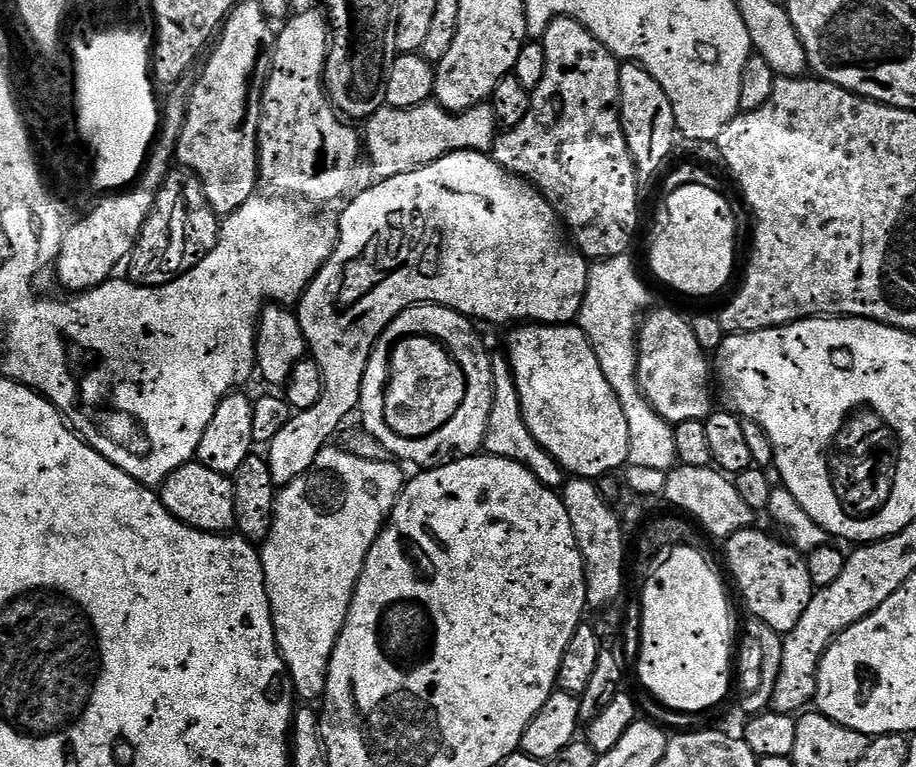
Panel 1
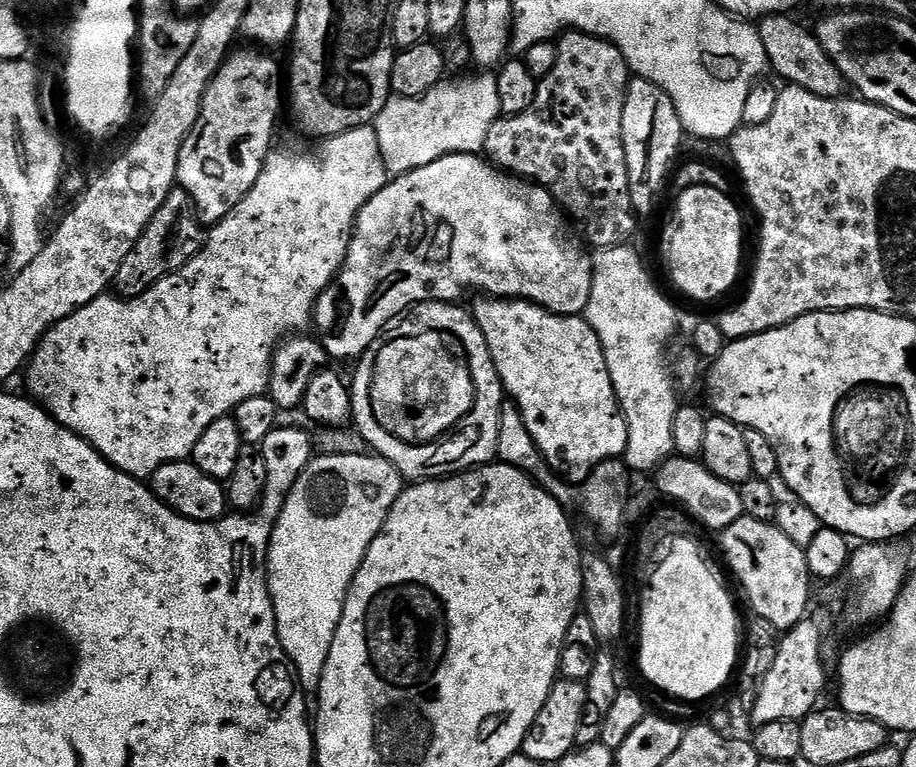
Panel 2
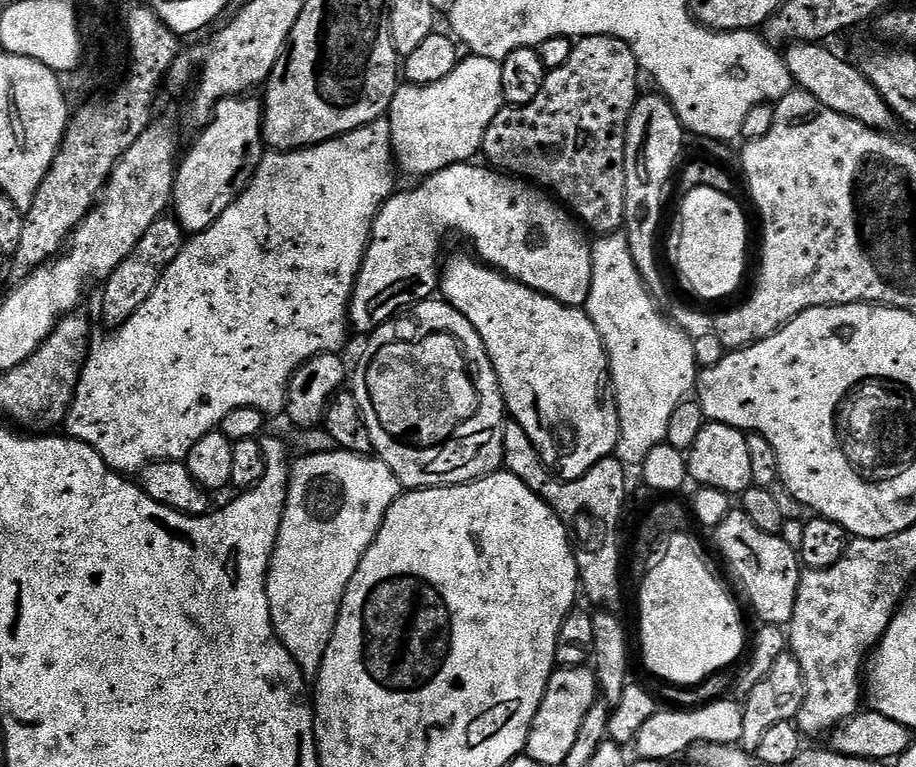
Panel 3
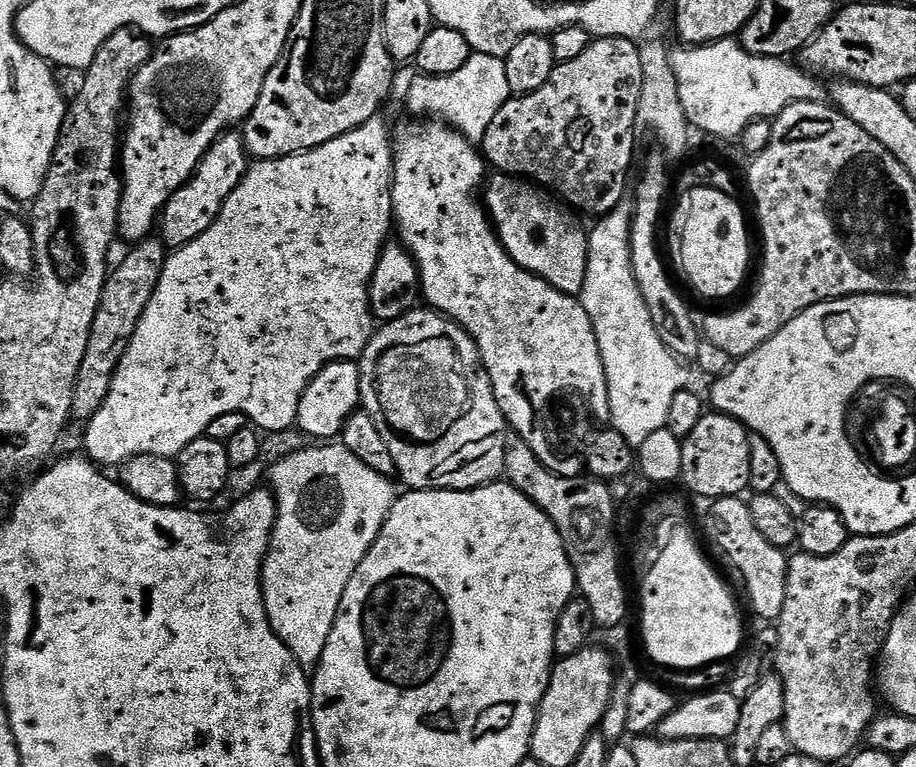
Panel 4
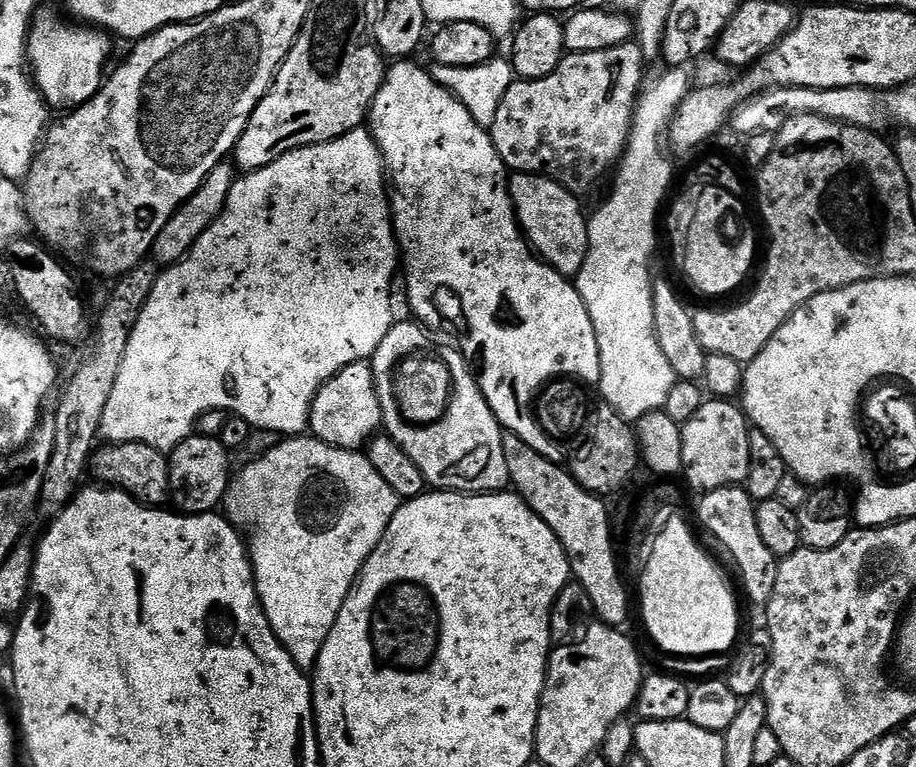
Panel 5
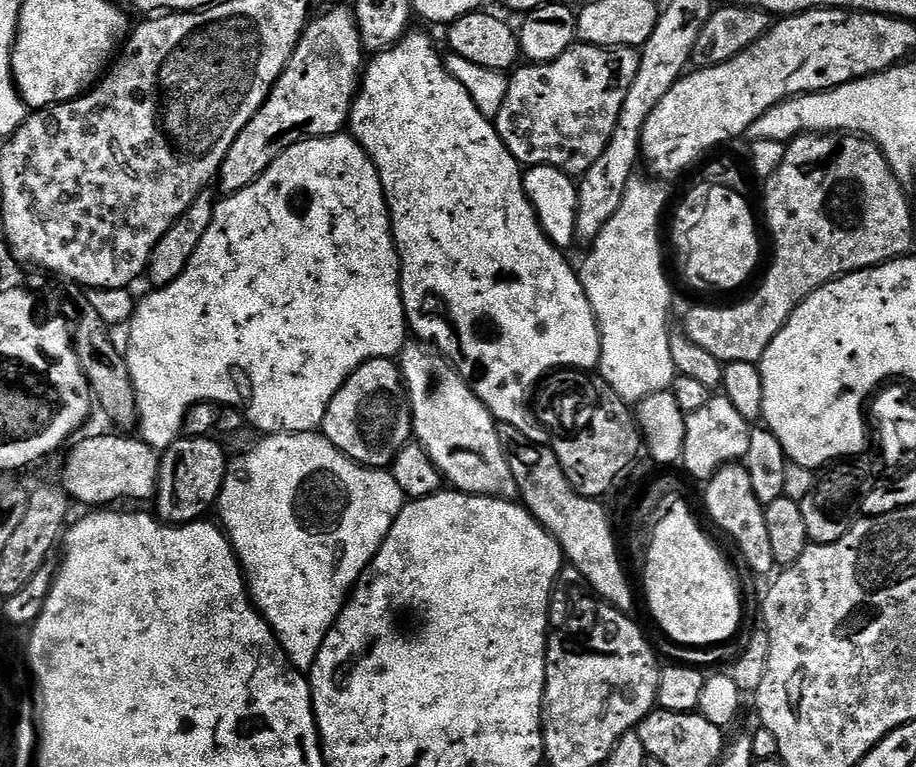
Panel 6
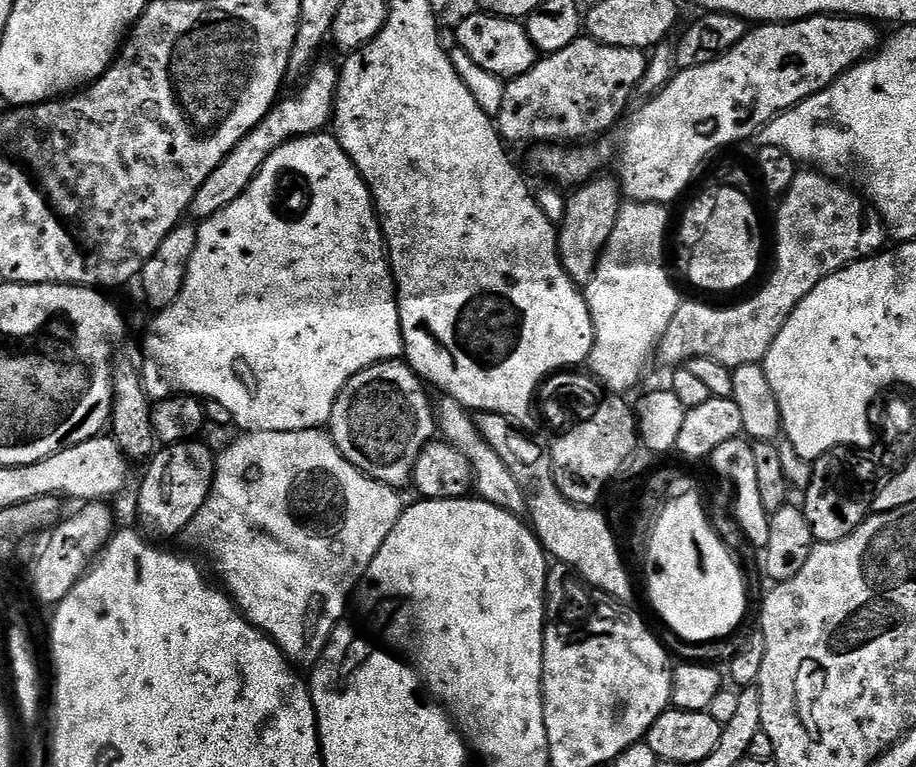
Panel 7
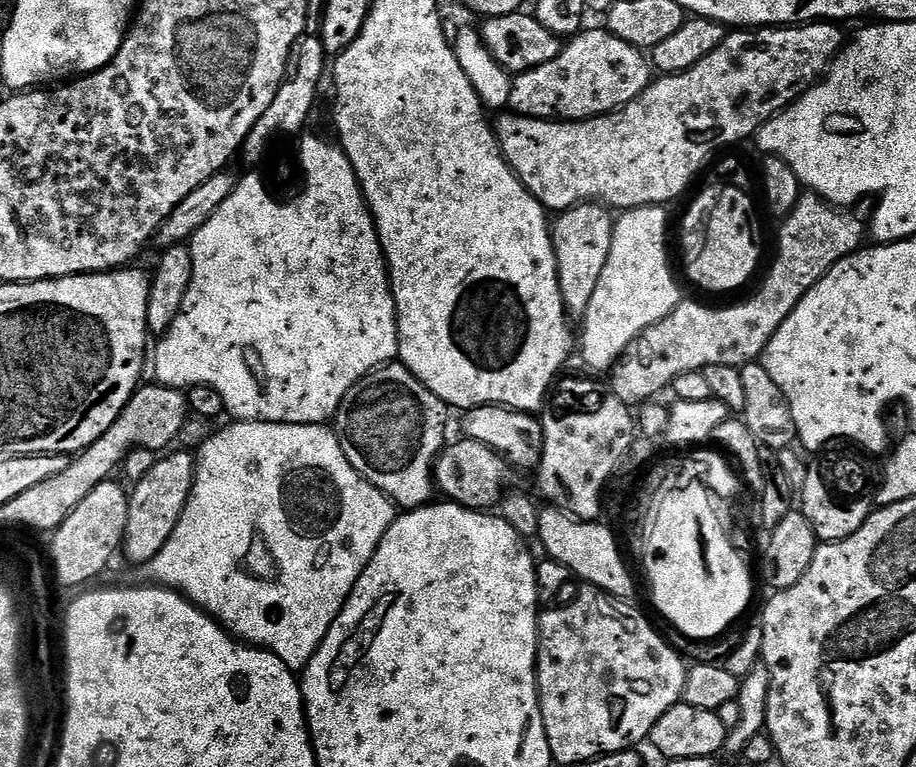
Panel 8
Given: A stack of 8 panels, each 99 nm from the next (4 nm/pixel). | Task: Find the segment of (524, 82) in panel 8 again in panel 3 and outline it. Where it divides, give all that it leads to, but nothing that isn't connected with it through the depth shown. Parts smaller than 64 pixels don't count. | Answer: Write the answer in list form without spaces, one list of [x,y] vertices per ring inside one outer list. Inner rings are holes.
[[[613,36],[579,37],[573,43],[570,58],[549,71],[534,102],[500,109],[494,122],[490,122],[490,130],[486,130],[483,159],[505,174],[523,178],[555,194],[575,213],[581,225],[592,227],[596,234],[619,233],[624,227],[626,202],[626,134],[630,114],[642,92],[640,76],[640,63],[626,42]]]

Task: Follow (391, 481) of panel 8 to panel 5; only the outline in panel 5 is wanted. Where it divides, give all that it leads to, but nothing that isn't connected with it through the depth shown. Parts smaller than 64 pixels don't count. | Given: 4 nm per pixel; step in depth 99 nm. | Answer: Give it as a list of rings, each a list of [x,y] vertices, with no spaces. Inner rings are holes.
[[[363,360],[346,366],[320,387],[312,403],[308,427],[311,435],[323,444],[355,452],[363,449],[381,431],[383,422],[372,365]]]

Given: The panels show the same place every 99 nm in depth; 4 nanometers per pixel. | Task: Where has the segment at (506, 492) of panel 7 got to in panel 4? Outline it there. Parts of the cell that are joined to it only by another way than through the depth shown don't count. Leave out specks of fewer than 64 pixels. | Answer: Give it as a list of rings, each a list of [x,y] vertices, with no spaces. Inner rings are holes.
[[[416,306],[402,316],[389,319],[385,328],[377,327],[372,340],[366,346],[363,356],[358,363],[360,366],[360,403],[363,411],[378,426],[378,434],[386,441],[386,447],[394,458],[396,476],[404,479],[404,488],[408,490],[423,490],[426,488],[448,488],[451,492],[465,492],[468,488],[481,488],[484,484],[491,484],[501,479],[504,470],[504,434],[506,421],[498,402],[494,398],[492,383],[484,364],[480,361],[480,352],[476,348],[472,335],[464,331],[460,325],[441,316],[435,310],[424,306]]]

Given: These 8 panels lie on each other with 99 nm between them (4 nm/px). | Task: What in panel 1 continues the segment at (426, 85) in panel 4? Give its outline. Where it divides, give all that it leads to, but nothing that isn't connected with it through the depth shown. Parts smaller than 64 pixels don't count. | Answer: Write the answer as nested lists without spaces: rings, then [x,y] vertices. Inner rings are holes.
[[[429,102],[413,108],[382,107],[369,116],[366,121],[366,160],[372,163],[372,168],[379,179],[394,178],[398,174],[406,174],[418,170],[427,164],[433,164],[438,158],[448,156],[451,152],[482,152],[491,153],[492,146],[498,135],[496,115],[492,113],[487,103],[479,104],[465,112],[448,112],[441,104]]]

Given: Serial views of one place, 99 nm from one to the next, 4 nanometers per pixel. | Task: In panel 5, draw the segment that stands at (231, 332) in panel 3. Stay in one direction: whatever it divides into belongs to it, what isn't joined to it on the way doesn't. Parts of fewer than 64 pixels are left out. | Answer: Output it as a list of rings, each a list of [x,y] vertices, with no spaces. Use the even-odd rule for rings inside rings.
[[[361,126],[350,130],[325,144],[311,144],[305,148],[295,148],[286,154],[282,154],[274,162],[270,162],[270,166],[262,166],[258,170],[241,175],[236,179],[230,190],[230,198],[224,203],[224,211],[221,212],[220,217],[204,231],[202,238],[198,238],[198,242],[194,242],[192,249],[179,262],[165,267],[157,275],[154,290],[150,290],[150,298],[146,302],[146,306],[142,306],[142,314],[138,314],[138,322],[130,334],[130,342],[126,346],[126,354],[122,358],[122,366],[118,370],[118,382],[114,382],[114,390],[110,390],[110,402],[106,402],[106,414],[102,414],[100,436],[110,444],[145,444],[146,446],[154,446],[154,450],[159,452],[171,454],[186,437],[193,435],[194,429],[199,425],[200,416],[207,412],[226,412],[233,416],[241,416],[246,418],[246,422],[250,422],[253,428],[274,430],[284,438],[307,433],[309,431],[310,410],[320,387],[330,378],[334,378],[334,374],[338,374],[346,366],[363,360],[371,361],[373,354],[378,350],[378,346],[382,346],[382,338],[386,338],[386,334],[392,328],[394,323],[394,317],[392,317],[392,279],[395,278],[396,272],[398,276],[398,245],[396,243],[396,233],[392,231],[392,209],[390,207],[390,192],[386,187],[384,158],[380,155],[376,139],[373,138],[367,127]]]

